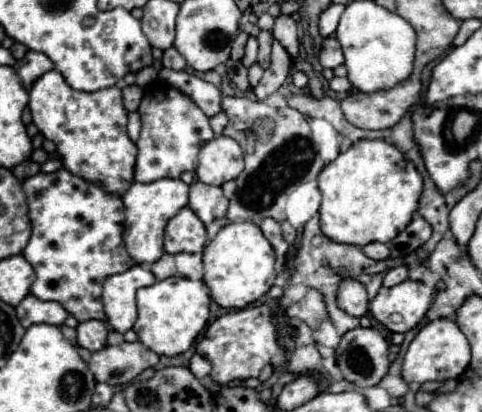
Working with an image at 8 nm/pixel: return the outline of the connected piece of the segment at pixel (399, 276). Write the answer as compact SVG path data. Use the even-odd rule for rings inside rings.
M401 264L401 266L395 266L395 268L391 268L389 272L385 272L383 286L391 288L391 286L395 286L395 284L399 284L399 282L405 282L407 278L409 278L409 268L407 268L405 264Z

